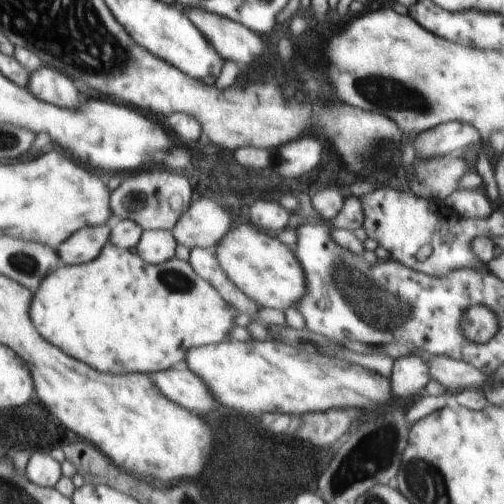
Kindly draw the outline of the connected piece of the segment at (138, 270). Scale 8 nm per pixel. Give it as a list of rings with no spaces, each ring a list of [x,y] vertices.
[[[105,242],[99,256],[77,266],[59,266],[40,281],[31,298],[29,316],[35,330],[46,342],[94,370],[109,373],[163,371],[185,364],[186,351],[202,345],[227,341],[231,318],[237,315],[230,304],[191,268],[188,262],[172,257],[159,265],[145,263],[135,250]]]

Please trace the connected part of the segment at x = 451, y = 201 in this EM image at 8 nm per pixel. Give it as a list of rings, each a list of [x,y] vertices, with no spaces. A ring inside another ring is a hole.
[[[459,190],[451,192],[444,201],[445,206],[461,217],[477,217],[483,219],[491,214],[491,206],[483,192],[477,190]]]

